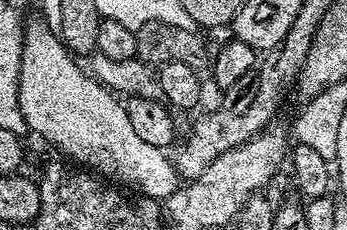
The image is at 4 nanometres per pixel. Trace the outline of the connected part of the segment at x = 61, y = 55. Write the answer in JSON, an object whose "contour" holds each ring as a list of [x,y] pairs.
{"contour":[[[39,22],[25,29],[20,62],[20,110],[26,119],[27,129],[31,133],[34,131],[36,135],[43,136],[48,143],[55,144],[64,155],[71,156],[66,158],[77,162],[83,169],[111,181],[119,180],[114,181],[119,185],[131,184],[132,187],[139,188],[146,195],[143,197],[151,201],[169,200],[170,195],[180,187],[180,177],[174,169],[171,157],[163,149],[144,142],[136,134],[132,122],[128,122],[125,103],[109,88],[98,83],[83,65],[82,69],[77,63],[81,64],[62,43],[53,27]]]}

